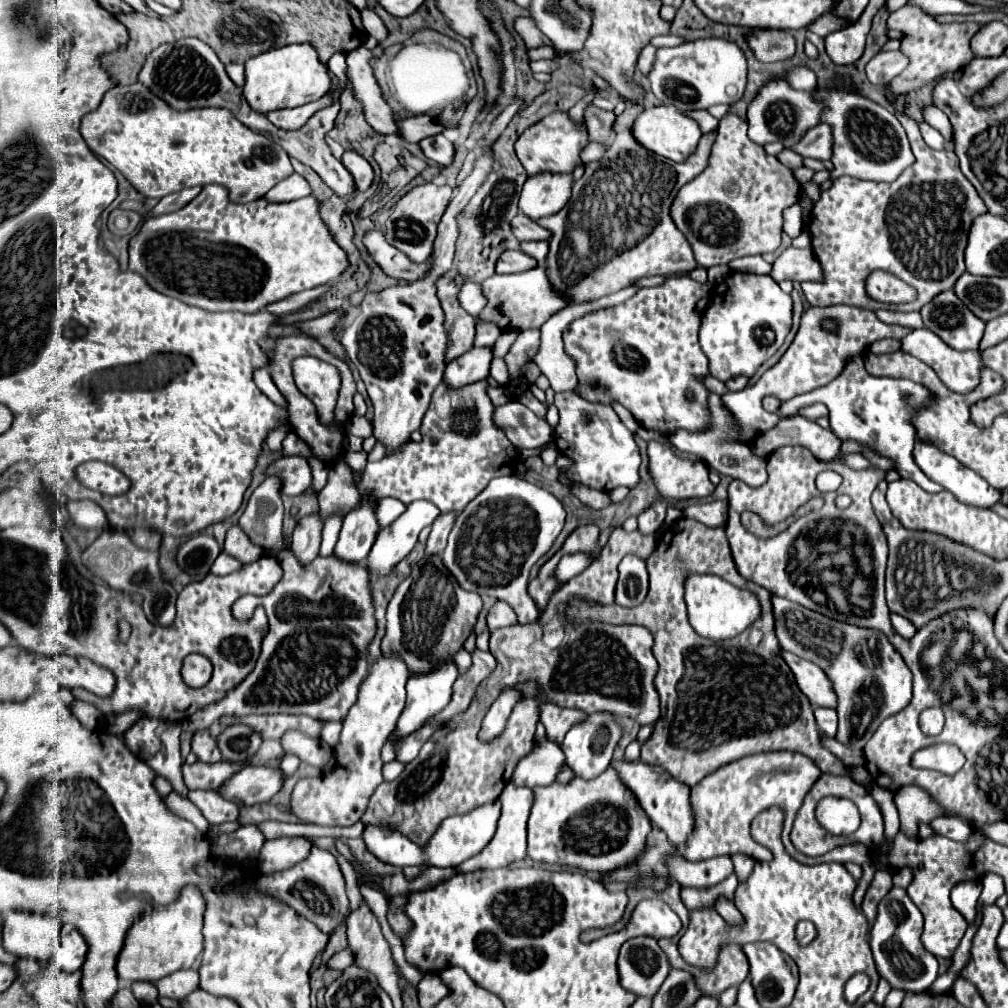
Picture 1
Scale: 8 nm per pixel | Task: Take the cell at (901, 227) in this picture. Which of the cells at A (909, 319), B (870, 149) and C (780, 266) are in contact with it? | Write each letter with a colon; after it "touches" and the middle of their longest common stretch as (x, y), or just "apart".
A: touches (896, 310)
B: touches (880, 180)
C: touches (821, 269)

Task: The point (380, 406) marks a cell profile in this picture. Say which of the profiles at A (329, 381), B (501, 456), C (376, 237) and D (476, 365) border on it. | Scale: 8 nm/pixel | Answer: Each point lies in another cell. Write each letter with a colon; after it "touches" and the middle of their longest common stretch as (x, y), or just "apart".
A: apart
B: touches (428, 404)
C: touches (419, 277)
D: touches (443, 372)

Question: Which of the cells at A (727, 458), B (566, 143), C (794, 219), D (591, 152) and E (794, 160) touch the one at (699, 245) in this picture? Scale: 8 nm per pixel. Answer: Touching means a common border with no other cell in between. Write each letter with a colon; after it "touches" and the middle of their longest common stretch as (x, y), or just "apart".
A: apart
B: apart
C: touches (783, 215)
D: apart
E: touches (784, 164)

